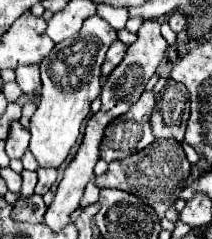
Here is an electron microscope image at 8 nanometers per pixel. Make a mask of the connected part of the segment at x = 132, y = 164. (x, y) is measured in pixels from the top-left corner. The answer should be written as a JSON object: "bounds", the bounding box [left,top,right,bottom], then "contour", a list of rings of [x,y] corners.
{"bounds":[95,138,191,218],"contour":[[[161,138],[149,144],[149,148],[143,148],[141,152],[135,152],[125,160],[113,160],[109,164],[109,170],[97,176],[95,182],[99,184],[99,188],[105,188],[105,184],[117,184],[121,190],[137,194],[157,212],[159,218],[163,218],[167,208],[171,208],[179,200],[179,194],[187,186],[189,176],[191,176],[191,164],[183,152],[183,146],[175,140]]]}

